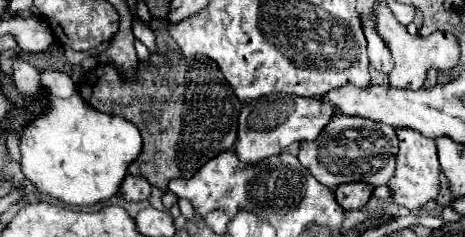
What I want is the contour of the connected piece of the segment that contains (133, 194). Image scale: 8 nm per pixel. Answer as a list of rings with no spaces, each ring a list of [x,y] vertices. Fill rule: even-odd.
[[[126,175],[124,183],[122,183],[122,195],[128,201],[144,201],[150,197],[150,183],[144,177],[134,177],[134,175]]]

